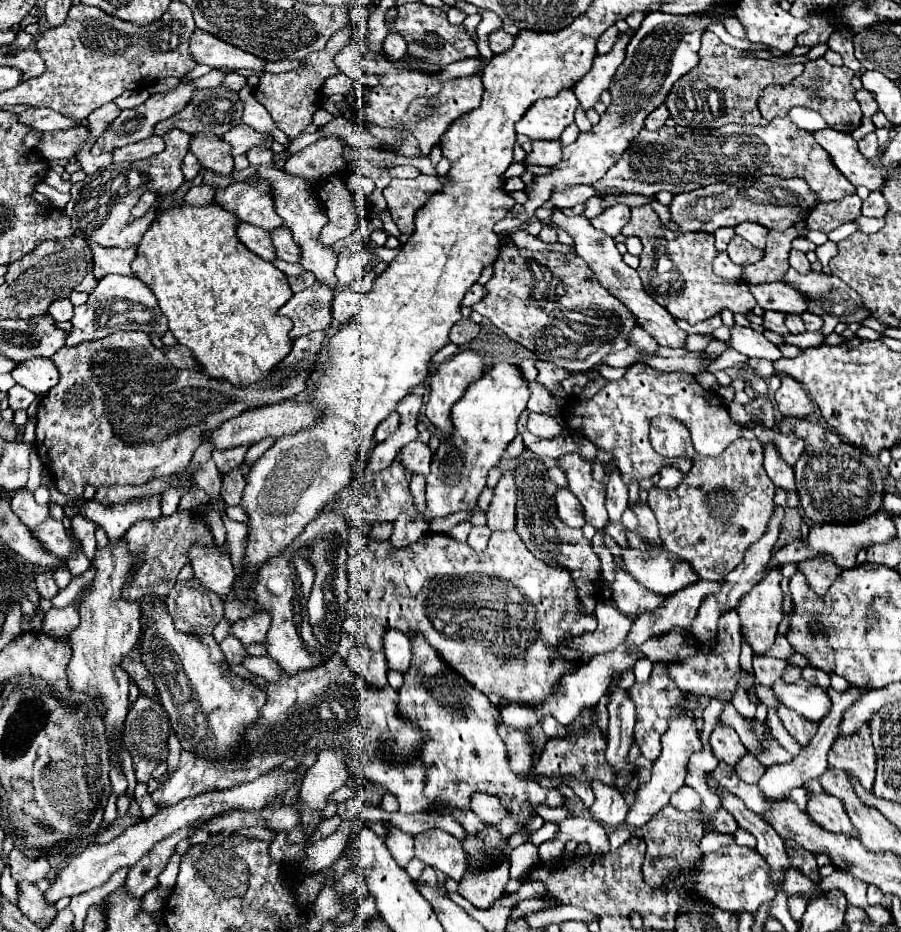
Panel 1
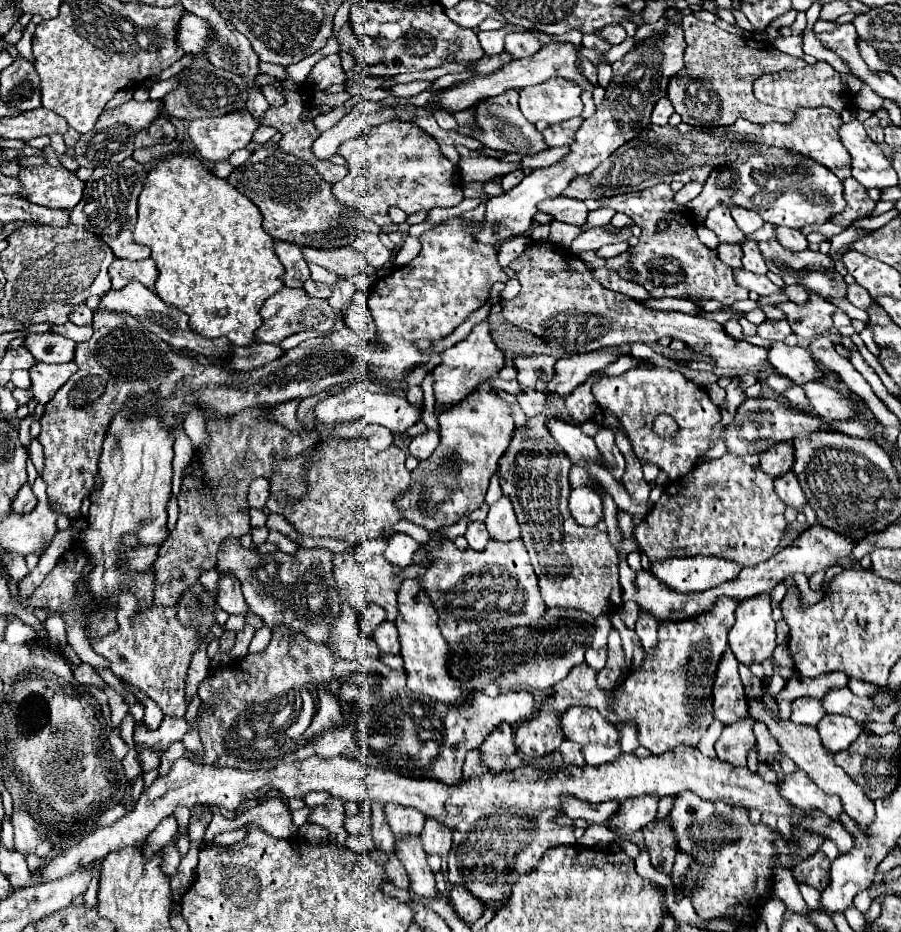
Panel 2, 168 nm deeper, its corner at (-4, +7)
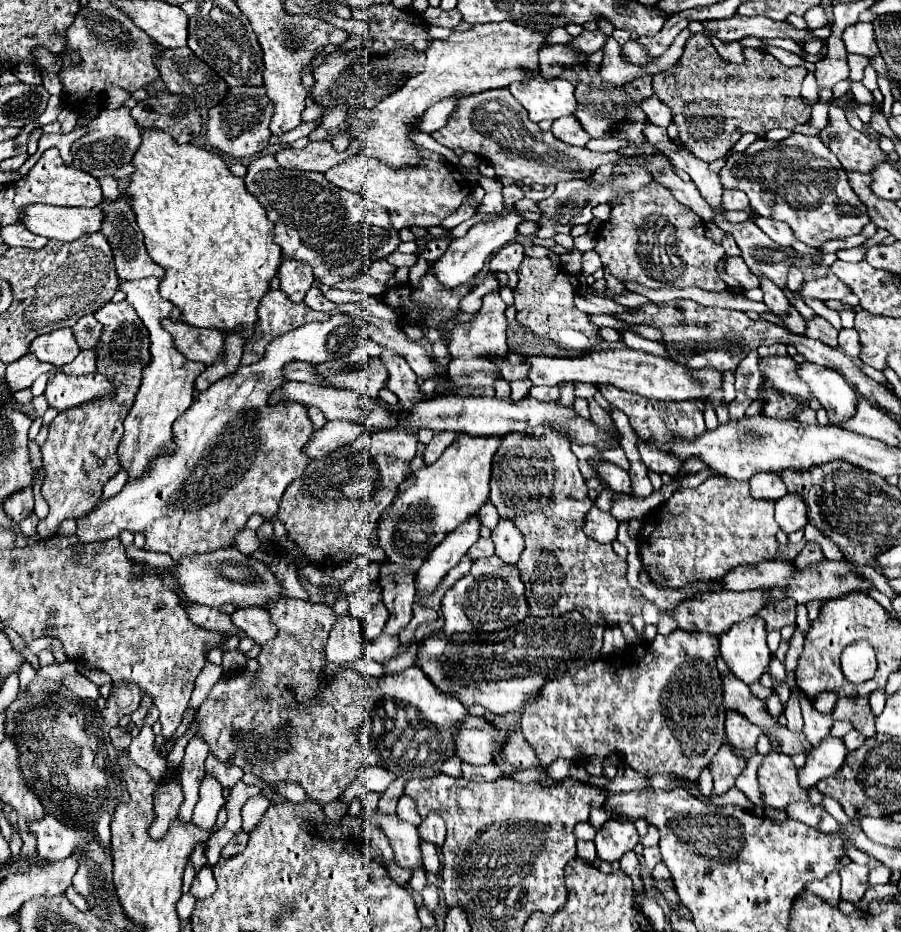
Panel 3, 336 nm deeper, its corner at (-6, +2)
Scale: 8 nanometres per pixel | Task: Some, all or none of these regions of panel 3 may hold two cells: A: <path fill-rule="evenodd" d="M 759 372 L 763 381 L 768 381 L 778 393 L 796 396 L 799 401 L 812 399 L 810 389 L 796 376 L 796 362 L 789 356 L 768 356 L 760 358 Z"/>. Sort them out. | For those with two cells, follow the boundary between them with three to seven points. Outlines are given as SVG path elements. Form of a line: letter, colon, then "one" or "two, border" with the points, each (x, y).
A: one

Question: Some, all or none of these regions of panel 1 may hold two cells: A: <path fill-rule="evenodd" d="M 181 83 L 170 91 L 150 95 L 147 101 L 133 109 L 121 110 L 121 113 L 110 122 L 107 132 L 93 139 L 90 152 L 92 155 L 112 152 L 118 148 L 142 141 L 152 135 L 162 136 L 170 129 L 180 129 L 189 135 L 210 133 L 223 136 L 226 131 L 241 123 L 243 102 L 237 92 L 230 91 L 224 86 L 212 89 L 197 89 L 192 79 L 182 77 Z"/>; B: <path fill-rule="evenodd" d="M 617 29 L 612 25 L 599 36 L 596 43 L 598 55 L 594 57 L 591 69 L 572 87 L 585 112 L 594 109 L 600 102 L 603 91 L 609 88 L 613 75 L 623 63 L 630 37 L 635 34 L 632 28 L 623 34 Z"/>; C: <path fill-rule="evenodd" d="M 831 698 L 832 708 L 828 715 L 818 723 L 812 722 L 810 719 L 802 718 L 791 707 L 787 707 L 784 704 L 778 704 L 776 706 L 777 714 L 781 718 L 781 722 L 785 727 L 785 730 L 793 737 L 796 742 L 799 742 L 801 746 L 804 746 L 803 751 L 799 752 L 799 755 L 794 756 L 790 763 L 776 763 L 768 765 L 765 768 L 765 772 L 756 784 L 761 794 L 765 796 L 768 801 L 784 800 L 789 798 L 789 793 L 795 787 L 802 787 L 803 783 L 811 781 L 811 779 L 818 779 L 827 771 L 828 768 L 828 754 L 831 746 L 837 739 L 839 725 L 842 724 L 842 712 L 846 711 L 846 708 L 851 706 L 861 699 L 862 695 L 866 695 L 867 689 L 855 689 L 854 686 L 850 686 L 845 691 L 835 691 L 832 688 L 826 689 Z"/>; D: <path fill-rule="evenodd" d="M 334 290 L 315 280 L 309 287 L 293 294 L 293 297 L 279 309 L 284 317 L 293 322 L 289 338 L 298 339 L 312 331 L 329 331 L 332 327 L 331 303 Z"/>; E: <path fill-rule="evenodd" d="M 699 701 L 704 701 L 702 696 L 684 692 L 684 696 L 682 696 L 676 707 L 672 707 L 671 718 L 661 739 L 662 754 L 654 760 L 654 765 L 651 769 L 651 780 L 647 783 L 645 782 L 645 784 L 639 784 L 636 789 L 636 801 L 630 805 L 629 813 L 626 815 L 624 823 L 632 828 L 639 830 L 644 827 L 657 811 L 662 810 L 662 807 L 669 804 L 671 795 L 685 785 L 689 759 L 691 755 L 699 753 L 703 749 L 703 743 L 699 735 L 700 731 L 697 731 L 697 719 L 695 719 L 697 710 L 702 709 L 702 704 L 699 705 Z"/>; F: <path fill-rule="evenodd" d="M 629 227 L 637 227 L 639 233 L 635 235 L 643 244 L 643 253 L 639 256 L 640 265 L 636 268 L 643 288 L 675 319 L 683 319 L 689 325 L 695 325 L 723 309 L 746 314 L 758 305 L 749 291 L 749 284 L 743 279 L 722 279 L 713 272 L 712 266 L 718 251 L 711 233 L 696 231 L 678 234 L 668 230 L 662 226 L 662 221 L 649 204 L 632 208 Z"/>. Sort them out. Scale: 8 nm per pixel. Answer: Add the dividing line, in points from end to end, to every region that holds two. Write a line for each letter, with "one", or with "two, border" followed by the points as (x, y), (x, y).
A: two, border (198, 90), (181, 110), (160, 120), (152, 128), (153, 134)
B: two, border (620, 34), (607, 52), (598, 54)
C: two, border (819, 723), (816, 732), (804, 746)
D: one
E: one
F: one

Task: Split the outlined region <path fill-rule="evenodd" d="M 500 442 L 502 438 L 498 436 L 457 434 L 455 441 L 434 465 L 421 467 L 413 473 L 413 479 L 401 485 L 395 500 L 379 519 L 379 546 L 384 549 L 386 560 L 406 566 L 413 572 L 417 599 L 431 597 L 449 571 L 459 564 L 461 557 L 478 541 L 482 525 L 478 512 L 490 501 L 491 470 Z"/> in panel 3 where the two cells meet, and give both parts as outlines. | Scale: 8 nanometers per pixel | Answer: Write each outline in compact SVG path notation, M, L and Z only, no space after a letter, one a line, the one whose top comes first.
M459 433L434 465L421 467L413 473L413 479L401 485L395 500L386 513L383 513L377 526L379 546L384 549L386 560L406 566L406 569L416 574L428 552L431 552L447 533L458 529L470 517L478 515L480 509L490 501L491 470L500 442L502 438L498 436Z
M479 516L470 517L458 529L447 533L436 547L428 552L425 561L414 574L416 598L428 598L437 591L441 581L459 564L465 554L469 552L479 539Z

